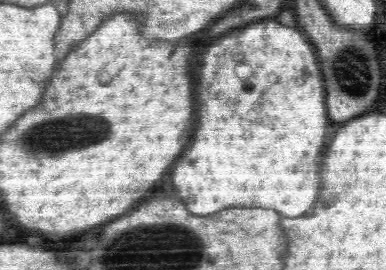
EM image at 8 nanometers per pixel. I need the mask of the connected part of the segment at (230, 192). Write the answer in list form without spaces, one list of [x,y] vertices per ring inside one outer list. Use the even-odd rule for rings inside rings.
[[[264,22],[264,24],[252,24],[242,29],[240,32],[230,34],[228,38],[222,38],[218,44],[210,46],[204,54],[204,70],[200,70],[200,126],[196,132],[196,138],[190,146],[190,150],[184,154],[180,164],[174,170],[174,184],[176,184],[175,194],[180,194],[182,201],[190,212],[198,216],[208,216],[216,214],[226,208],[274,208],[280,210],[283,217],[298,217],[312,210],[318,202],[318,196],[322,192],[322,158],[326,154],[326,138],[328,130],[332,126],[328,118],[328,108],[326,108],[326,88],[324,88],[324,76],[320,72],[320,64],[316,58],[316,48],[312,46],[309,37],[302,34],[299,28],[290,28],[278,22]],[[236,70],[254,70],[250,78],[240,78]]]

